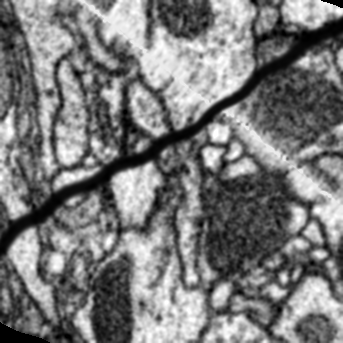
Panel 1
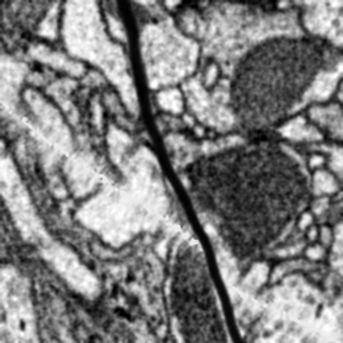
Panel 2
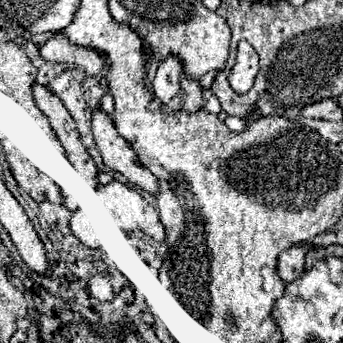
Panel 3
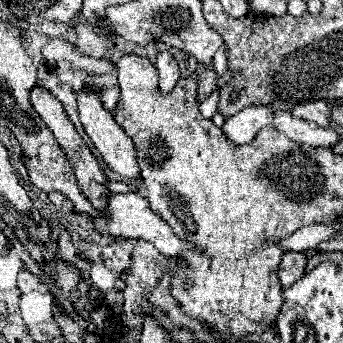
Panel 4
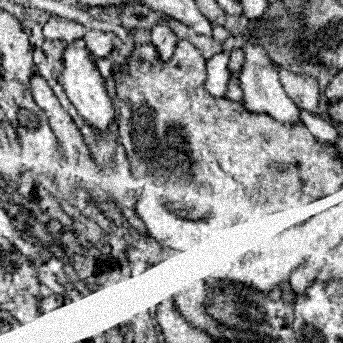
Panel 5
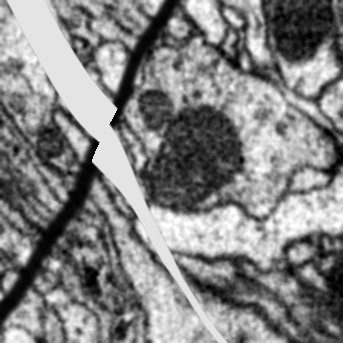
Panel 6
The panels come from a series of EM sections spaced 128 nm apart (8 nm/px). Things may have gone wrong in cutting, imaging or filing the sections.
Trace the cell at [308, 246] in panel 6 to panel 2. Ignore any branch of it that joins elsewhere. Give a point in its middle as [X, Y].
[258, 274]

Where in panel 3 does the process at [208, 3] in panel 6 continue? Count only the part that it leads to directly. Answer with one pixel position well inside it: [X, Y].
[168, 12]

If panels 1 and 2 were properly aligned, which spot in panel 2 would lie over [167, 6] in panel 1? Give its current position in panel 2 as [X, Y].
[104, 2]

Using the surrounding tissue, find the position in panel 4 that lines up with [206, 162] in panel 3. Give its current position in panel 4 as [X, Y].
[200, 168]

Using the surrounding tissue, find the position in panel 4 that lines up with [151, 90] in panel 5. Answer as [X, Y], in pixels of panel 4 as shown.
[165, 106]

